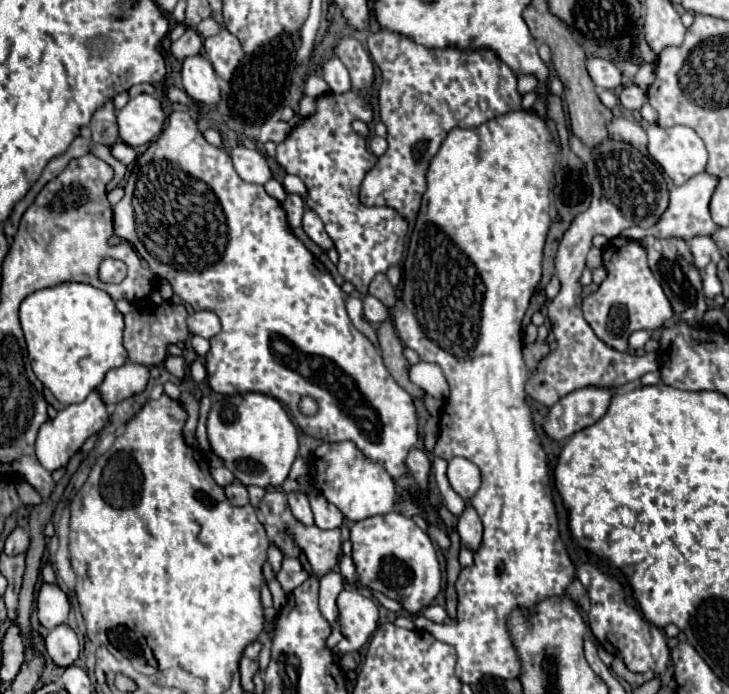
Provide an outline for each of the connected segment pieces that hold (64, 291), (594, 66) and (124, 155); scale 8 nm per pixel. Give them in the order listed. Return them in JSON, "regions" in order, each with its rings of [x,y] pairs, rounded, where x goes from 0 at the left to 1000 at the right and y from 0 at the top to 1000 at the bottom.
{"regions":[[[[103,405],[62,414],[32,431],[26,454],[37,488],[37,509],[45,526],[45,537],[86,584],[111,581],[128,561],[136,558],[150,532],[174,523],[174,506],[169,500],[169,454],[160,448],[158,434],[133,414]]],[[[811,82],[802,88],[802,94],[805,94],[805,102],[808,102],[808,108],[819,125],[841,131],[844,125],[852,122],[852,105],[835,85]]],[[[160,203],[160,206],[152,212],[152,220],[155,220],[163,232],[169,232],[171,238],[182,238],[185,229],[188,229],[188,218],[185,218],[182,212],[177,212],[174,206],[169,206],[169,203]]]]}

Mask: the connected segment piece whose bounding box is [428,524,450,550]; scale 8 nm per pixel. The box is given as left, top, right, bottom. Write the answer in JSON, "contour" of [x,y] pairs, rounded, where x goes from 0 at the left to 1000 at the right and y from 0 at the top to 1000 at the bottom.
{"contour":[[[590,755],[587,771],[595,782],[599,782],[604,791],[613,793],[617,788],[615,772],[598,758]]]}

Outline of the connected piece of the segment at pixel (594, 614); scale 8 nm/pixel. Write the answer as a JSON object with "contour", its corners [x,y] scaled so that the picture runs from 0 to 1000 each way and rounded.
{"contour":[[[797,814],[791,820],[791,831],[808,854],[808,863],[811,863],[808,901],[811,901],[813,915],[822,921],[822,927],[833,938],[838,938],[844,947],[849,947],[860,958],[860,964],[874,967],[874,970],[896,967],[907,973],[918,955],[918,932],[912,927],[909,909],[904,909],[904,903],[898,903],[896,898],[885,895],[871,875],[860,872],[855,846],[844,834],[822,823],[819,817]]]}

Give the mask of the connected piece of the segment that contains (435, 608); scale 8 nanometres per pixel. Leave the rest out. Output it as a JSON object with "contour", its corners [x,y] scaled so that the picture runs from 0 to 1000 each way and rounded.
{"contour":[[[588,872],[588,875],[583,875],[580,878],[580,886],[586,889],[586,892],[591,892],[591,895],[597,895],[597,898],[608,898],[610,892],[613,892],[613,883],[610,883],[610,878],[605,875],[605,872]]]}

